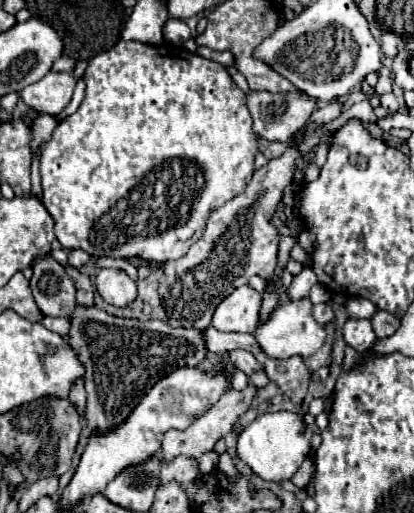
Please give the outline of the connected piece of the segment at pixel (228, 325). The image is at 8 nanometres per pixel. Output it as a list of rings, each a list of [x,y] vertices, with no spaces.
[[[240,286],[218,304],[212,326],[220,332],[254,332],[260,322],[260,304],[260,292],[250,286]]]

